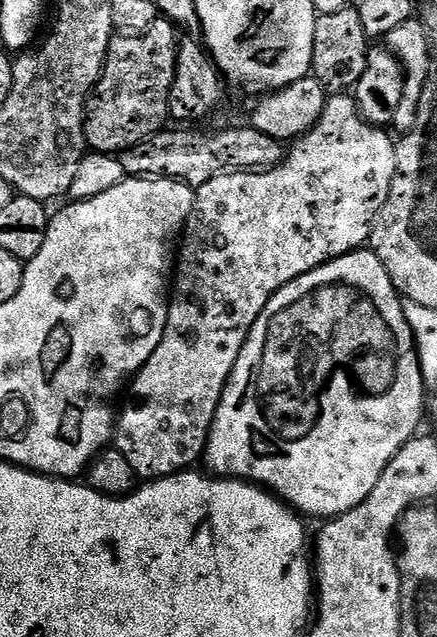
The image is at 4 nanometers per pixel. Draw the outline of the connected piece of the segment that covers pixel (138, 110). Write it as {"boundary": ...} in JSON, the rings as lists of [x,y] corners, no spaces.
{"boundary":[[[161,18],[149,30],[111,38],[103,76],[87,109],[85,138],[92,152],[118,154],[164,131],[171,110],[171,87],[179,53],[176,25]]]}

